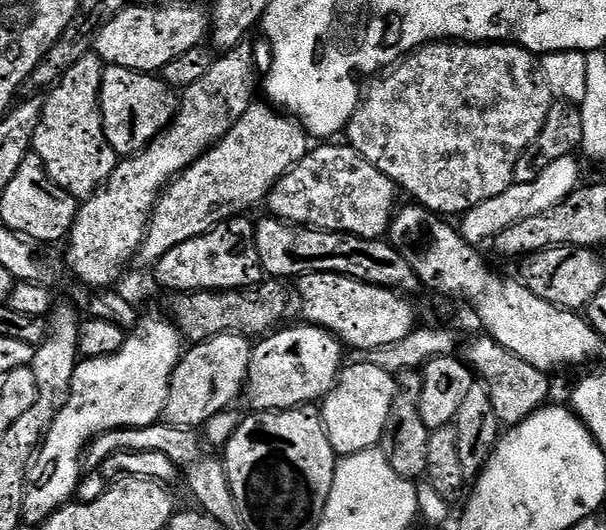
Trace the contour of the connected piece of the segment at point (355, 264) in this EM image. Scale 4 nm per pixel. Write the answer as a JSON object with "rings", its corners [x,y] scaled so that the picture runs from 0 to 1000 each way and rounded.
{"rings":[[[446,406],[436,409],[436,417],[421,417],[421,442],[424,481],[442,525],[492,526],[520,513],[554,515],[672,557],[693,551],[695,540],[682,504],[675,504],[675,496],[668,496],[665,483],[637,453],[611,455],[574,440],[545,440],[503,425],[475,425],[472,417]]]}

